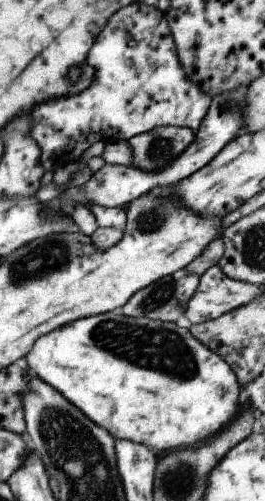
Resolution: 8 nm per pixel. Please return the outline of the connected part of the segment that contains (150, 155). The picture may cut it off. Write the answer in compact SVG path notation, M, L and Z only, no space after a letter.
M165 125L128 140L133 152L133 167L163 170L195 140L196 133L187 127Z

